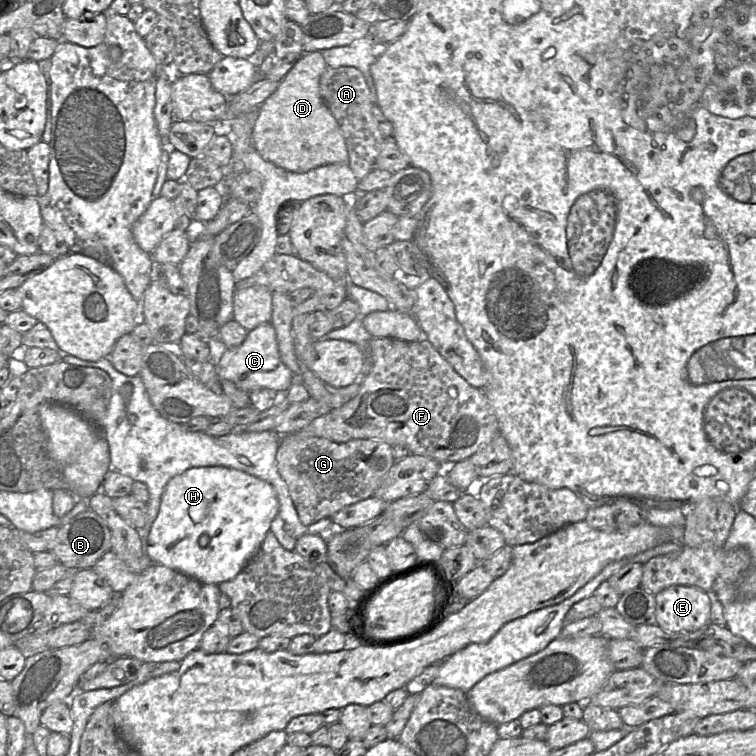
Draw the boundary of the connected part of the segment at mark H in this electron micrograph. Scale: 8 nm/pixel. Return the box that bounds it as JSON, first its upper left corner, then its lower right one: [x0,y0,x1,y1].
[145,466,279,585]

